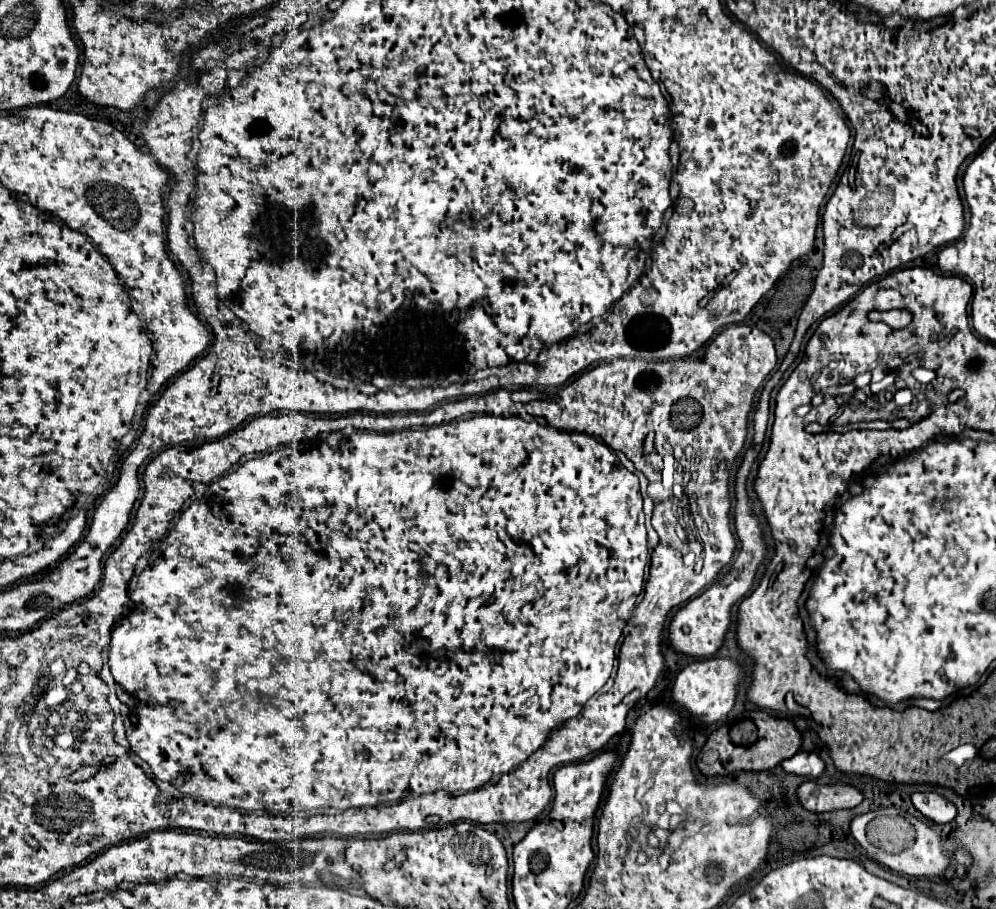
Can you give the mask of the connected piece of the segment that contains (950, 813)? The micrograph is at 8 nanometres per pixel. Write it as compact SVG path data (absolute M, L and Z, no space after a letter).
M929 791L929 793L913 793L911 799L913 799L915 809L923 817L931 819L933 823L939 823L939 825L951 823L955 819L955 815L957 815L955 805L951 801L947 801L947 799L943 799L939 793L933 793L933 791Z

